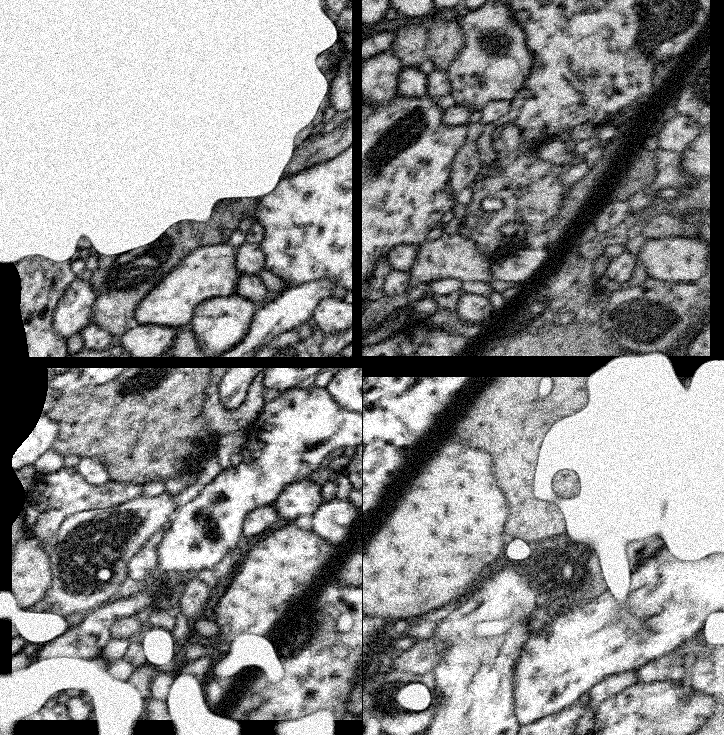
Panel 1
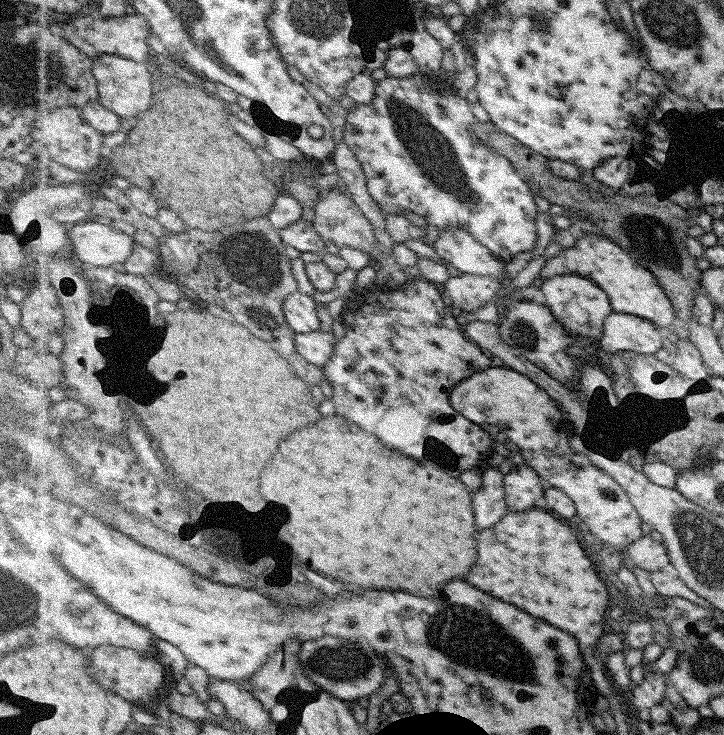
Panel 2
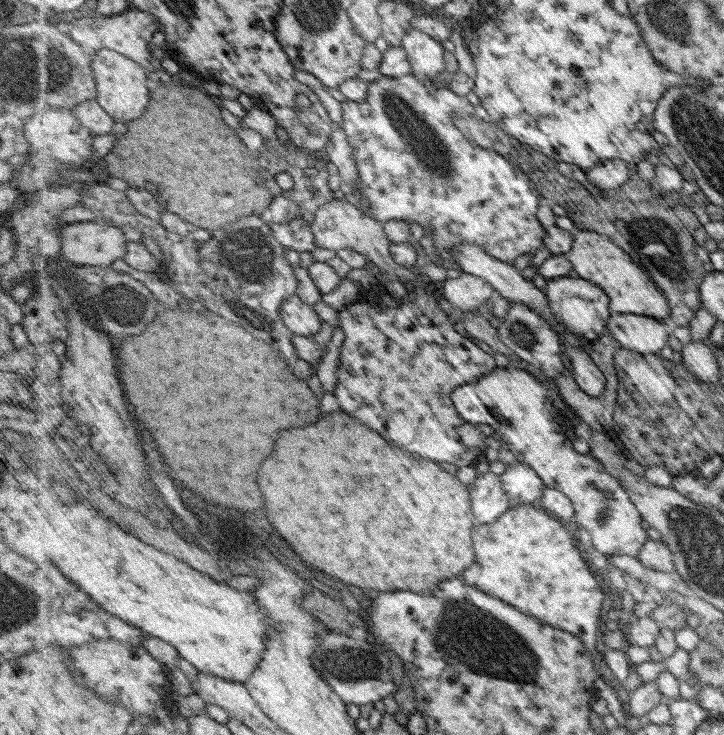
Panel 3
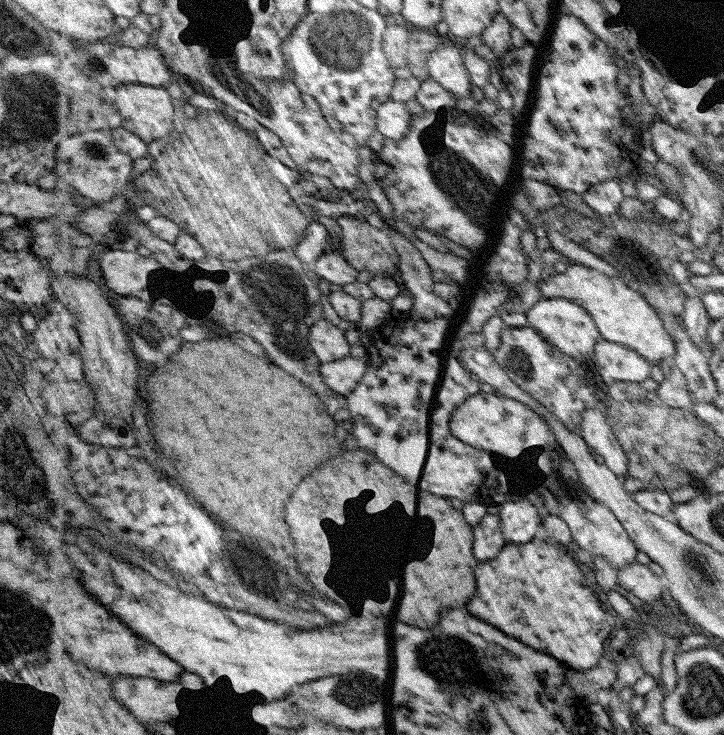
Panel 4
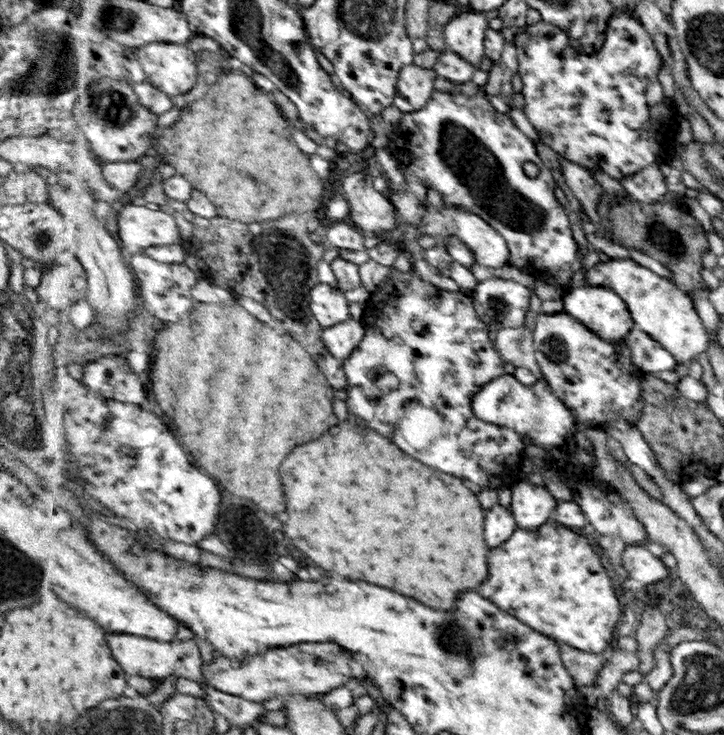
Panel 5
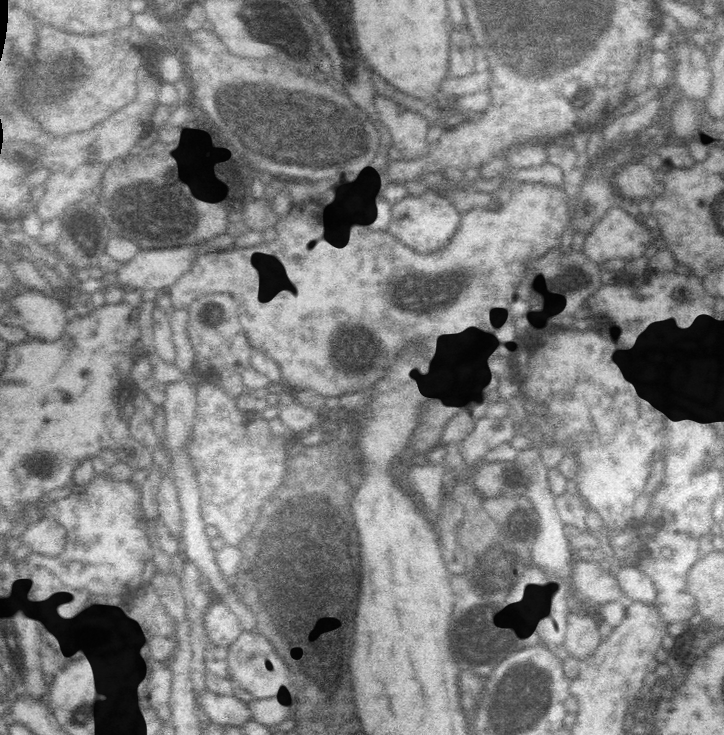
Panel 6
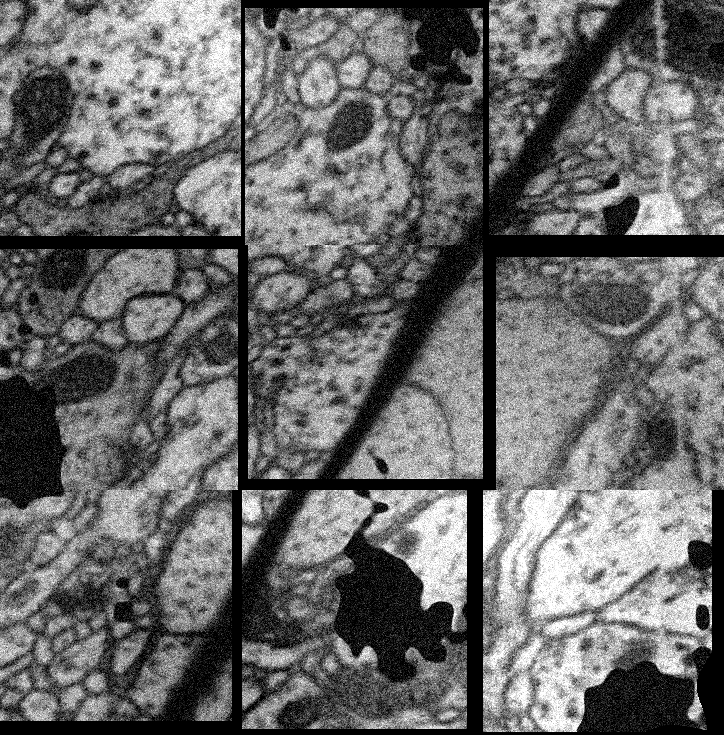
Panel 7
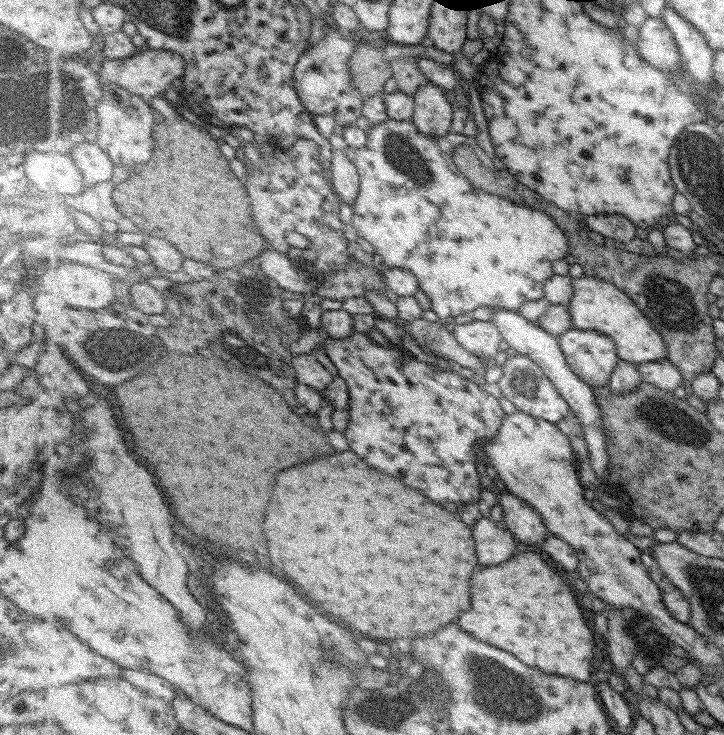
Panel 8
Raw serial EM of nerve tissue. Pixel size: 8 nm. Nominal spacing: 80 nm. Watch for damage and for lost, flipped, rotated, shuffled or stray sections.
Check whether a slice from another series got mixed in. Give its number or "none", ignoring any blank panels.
6

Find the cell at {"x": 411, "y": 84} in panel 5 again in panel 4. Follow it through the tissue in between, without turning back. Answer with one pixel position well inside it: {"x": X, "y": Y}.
{"x": 395, "y": 117}

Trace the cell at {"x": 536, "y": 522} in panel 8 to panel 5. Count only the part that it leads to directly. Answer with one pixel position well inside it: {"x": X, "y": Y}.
{"x": 533, "y": 507}

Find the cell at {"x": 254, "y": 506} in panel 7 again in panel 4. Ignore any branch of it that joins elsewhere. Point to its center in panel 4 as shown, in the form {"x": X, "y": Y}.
{"x": 490, "y": 540}

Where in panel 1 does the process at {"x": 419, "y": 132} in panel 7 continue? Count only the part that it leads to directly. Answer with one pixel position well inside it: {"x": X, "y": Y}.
{"x": 465, "y": 166}

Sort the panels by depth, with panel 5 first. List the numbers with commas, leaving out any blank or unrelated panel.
5, 4, 2, 3, 1, 8, 7

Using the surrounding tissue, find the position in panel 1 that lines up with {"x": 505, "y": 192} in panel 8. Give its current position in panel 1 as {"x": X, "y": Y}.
{"x": 308, "y": 161}

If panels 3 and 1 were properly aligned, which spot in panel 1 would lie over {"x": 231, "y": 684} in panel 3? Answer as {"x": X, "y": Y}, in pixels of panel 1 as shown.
{"x": 533, "y": 724}

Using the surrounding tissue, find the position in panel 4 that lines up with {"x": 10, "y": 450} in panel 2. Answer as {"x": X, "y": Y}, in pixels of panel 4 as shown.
{"x": 26, "y": 476}

